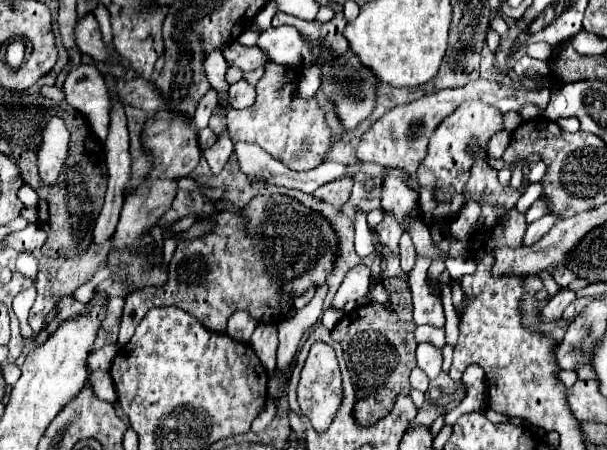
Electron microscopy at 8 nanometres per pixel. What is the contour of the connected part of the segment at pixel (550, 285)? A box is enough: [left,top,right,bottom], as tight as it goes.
[538,270,560,299]

